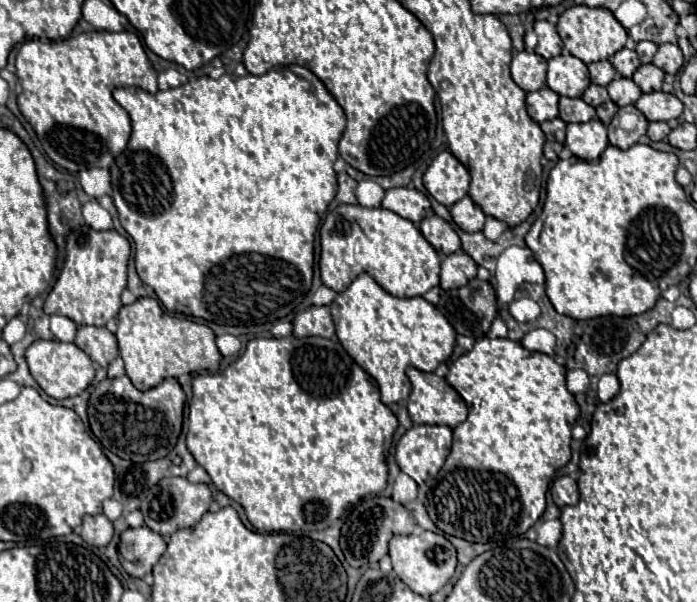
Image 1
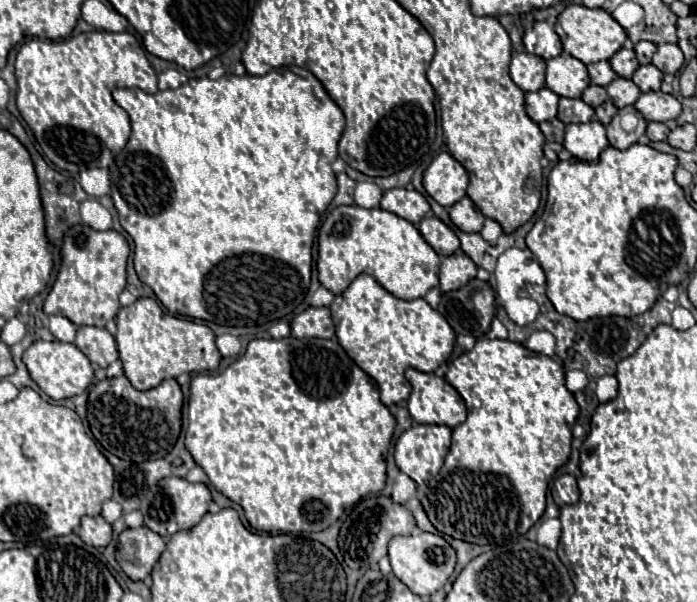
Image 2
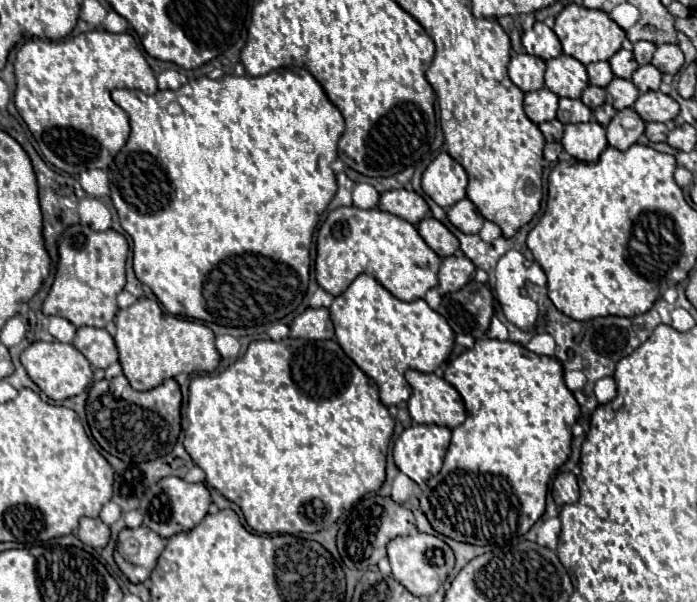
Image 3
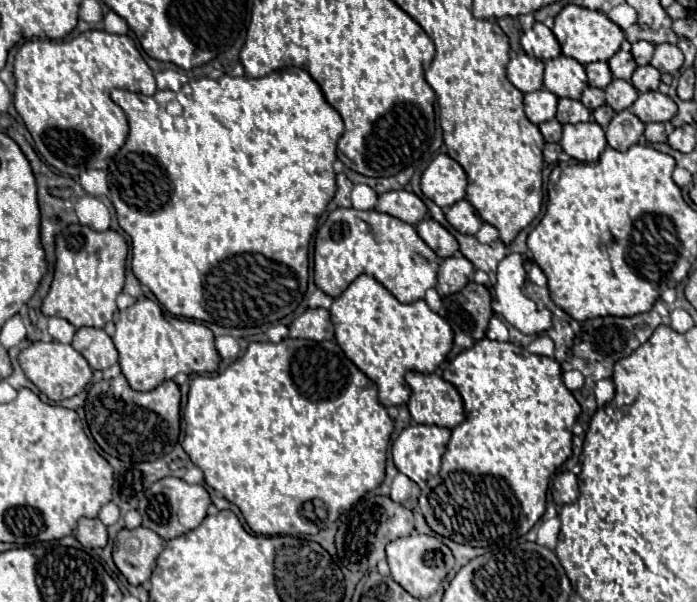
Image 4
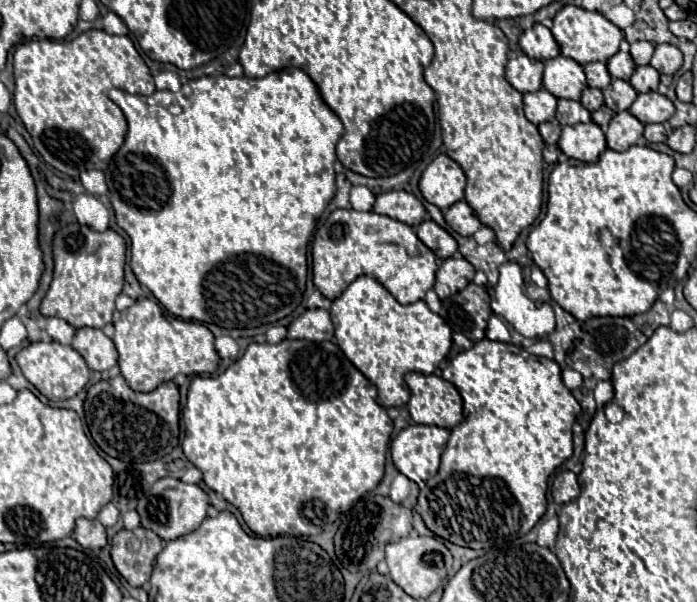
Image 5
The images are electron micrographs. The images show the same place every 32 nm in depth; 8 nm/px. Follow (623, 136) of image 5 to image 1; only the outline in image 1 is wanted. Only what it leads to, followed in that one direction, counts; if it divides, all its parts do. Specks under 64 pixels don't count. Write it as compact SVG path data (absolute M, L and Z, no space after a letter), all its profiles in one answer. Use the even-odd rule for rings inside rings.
M624 106L624 108L618 110L618 114L616 114L616 116L612 118L612 122L608 124L608 140L610 140L612 146L616 146L616 148L620 148L620 150L626 150L626 148L630 148L632 144L636 144L642 134L646 134L646 128L648 128L648 120L644 118L644 114L638 112L634 106ZM624 112L636 116L636 128L634 128L634 130L624 130L624 128L620 126L620 116L622 116Z

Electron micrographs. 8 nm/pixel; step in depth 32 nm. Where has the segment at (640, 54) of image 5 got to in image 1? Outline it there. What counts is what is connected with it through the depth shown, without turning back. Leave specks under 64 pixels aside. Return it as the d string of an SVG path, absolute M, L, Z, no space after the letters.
M638 42L636 44L636 54L638 54L642 64L650 64L654 52L656 52L656 44L654 42Z

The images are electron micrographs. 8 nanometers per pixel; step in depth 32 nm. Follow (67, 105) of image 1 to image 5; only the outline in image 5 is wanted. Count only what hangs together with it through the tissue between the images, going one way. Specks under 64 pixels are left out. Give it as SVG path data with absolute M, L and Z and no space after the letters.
M88 30L73 40L26 40L14 52L14 106L24 122L34 150L46 164L70 178L82 170L104 170L126 138L126 120L108 100L108 90L120 88L152 94L154 80L128 36Z

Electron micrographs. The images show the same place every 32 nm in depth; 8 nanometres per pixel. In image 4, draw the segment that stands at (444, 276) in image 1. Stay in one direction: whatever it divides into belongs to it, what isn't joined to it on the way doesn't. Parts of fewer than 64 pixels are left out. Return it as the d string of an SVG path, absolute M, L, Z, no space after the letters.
M450 256L440 264L436 292L446 298L460 292L474 278L474 266L464 256Z

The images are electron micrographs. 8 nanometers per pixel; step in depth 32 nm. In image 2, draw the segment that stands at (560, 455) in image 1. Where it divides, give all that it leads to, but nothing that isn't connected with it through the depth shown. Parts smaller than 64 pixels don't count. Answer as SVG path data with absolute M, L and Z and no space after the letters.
M480 338L476 346L454 362L444 376L464 398L468 418L452 430L450 452L438 474L438 486L426 494L426 514L440 534L470 544L498 544L524 536L544 514L548 482L570 458L572 426L578 404L564 384L564 368L558 360L530 352L518 342Z

